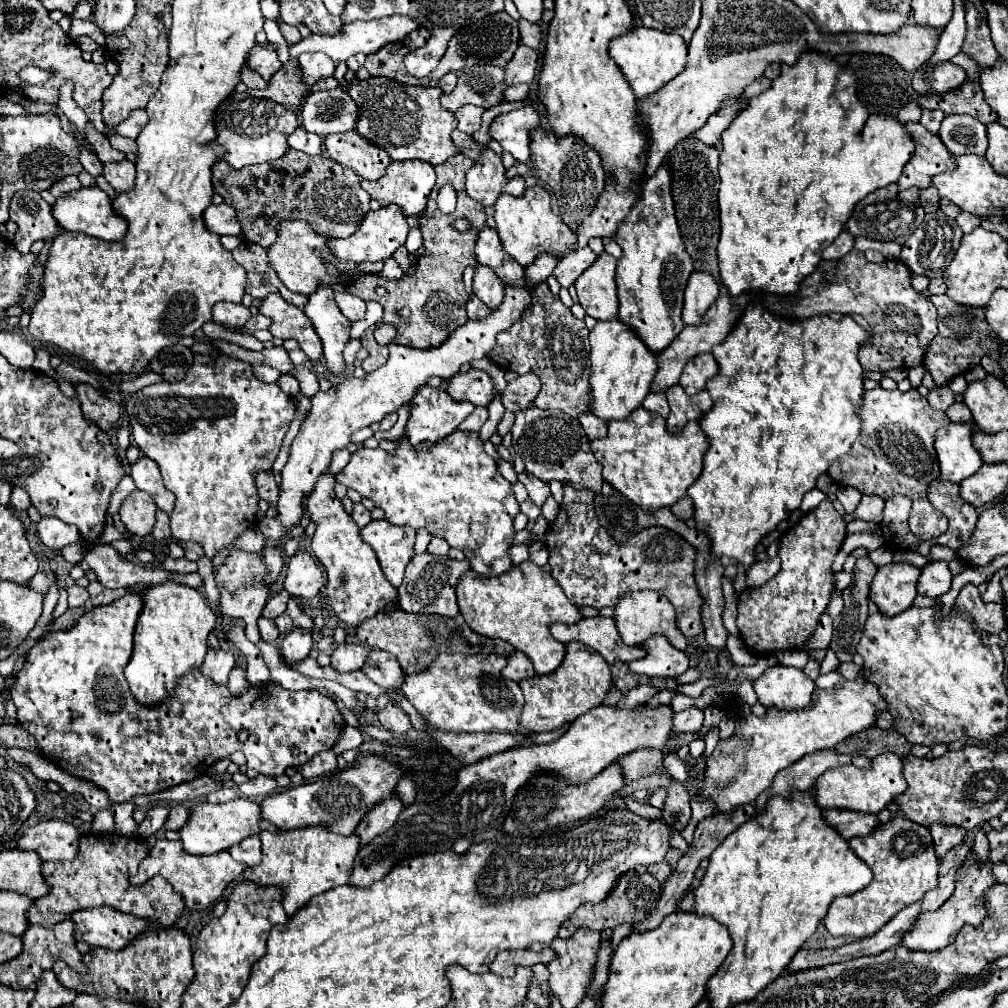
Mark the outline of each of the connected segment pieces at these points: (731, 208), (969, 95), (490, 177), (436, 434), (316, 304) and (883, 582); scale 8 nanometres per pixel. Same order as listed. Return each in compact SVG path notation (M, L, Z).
M804 56L800 64L786 66L782 64L782 74L772 82L772 86L758 94L752 96L748 102L746 112L740 112L740 116L722 132L722 152L720 152L720 190L718 190L718 206L720 206L720 242L718 242L718 264L720 264L720 282L728 290L730 296L740 296L742 292L748 290L764 290L772 294L794 294L800 288L800 282L812 274L820 260L822 260L822 250L826 250L836 236L842 232L846 220L850 218L854 204L858 204L866 194L894 184L906 162L912 158L914 144L912 138L904 132L904 126L895 117L878 116L868 114L868 110L858 102L856 98L856 78L852 70L838 66L834 60L828 56Z
M966 78L966 82L950 92L938 94L938 92L928 92L920 94L916 100L922 108L932 108L932 110L942 110L946 116L952 114L968 114L978 118L982 124L992 124L996 122L996 112L986 104L980 88L980 80Z
M486 148L482 150L480 158L474 162L474 166L466 172L466 192L470 198L484 206L492 206L502 192L508 192L512 196L524 194L524 178L514 176L512 180L506 176L502 166L502 156L494 150Z
M424 386L412 398L412 412L406 424L408 438L416 446L422 440L444 440L466 420L470 402L454 402L442 388Z
M326 284L316 288L314 294L308 296L304 306L304 314L312 320L322 346L326 366L332 374L344 374L344 344L350 340L350 320L344 320L344 314L336 308L334 290Z
M904 562L880 566L870 584L870 600L878 606L880 614L892 618L908 610L916 598L918 576L920 568Z

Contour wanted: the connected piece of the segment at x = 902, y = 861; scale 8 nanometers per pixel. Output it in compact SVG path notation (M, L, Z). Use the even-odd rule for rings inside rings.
M894 816L890 822L880 824L868 836L850 838L848 846L860 860L868 864L868 868L874 872L874 878L864 890L852 896L836 898L830 904L830 910L824 918L824 926L832 936L872 936L902 908L922 900L924 894L938 884L938 862L934 856L932 836L922 824L910 822L902 816Z

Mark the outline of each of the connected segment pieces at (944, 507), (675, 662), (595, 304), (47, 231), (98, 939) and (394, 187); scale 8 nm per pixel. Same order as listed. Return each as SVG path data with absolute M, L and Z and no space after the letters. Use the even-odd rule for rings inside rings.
M934 480L928 486L930 504L948 518L948 530L938 538L938 544L952 550L960 550L970 540L978 520L976 508L970 508L970 504L960 498L958 490L958 484L948 484L942 480Z
M652 636L644 644L646 656L630 662L630 670L650 678L674 678L688 670L688 656L682 650L676 650L666 636Z
M602 252L596 262L576 280L578 302L586 314L596 320L612 320L618 316L616 296L616 258Z
M22 190L14 194L10 202L10 220L18 224L14 246L20 252L28 252L36 240L54 238L62 232L52 216L52 206L34 190Z
M110 906L84 908L70 914L74 922L74 938L90 946L104 946L110 950L120 950L142 932L148 922L144 918L118 912Z
M404 160L404 162L392 162L380 180L374 180L374 182L362 180L362 188L374 200L378 200L380 206L396 204L404 210L404 216L414 216L414 214L422 214L422 210L426 208L428 194L432 192L434 182L436 182L436 172L432 164L422 160Z

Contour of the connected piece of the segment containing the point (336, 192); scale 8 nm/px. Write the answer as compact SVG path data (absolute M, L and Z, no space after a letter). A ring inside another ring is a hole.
M288 148L284 156L272 162L256 164L240 170L232 168L224 160L218 160L212 166L212 184L216 194L220 194L226 200L230 198L230 206L236 208L244 236L250 242L256 242L264 248L268 248L276 238L274 226L280 220L302 218L312 226L314 232L320 232L330 238L344 238L356 232L360 220L370 210L368 206L370 196L360 188L360 176L354 170L340 166L328 156L308 156L294 148ZM298 182L302 186L292 186ZM248 192L256 192L256 198L250 198ZM280 196L288 196L288 198L280 200Z

